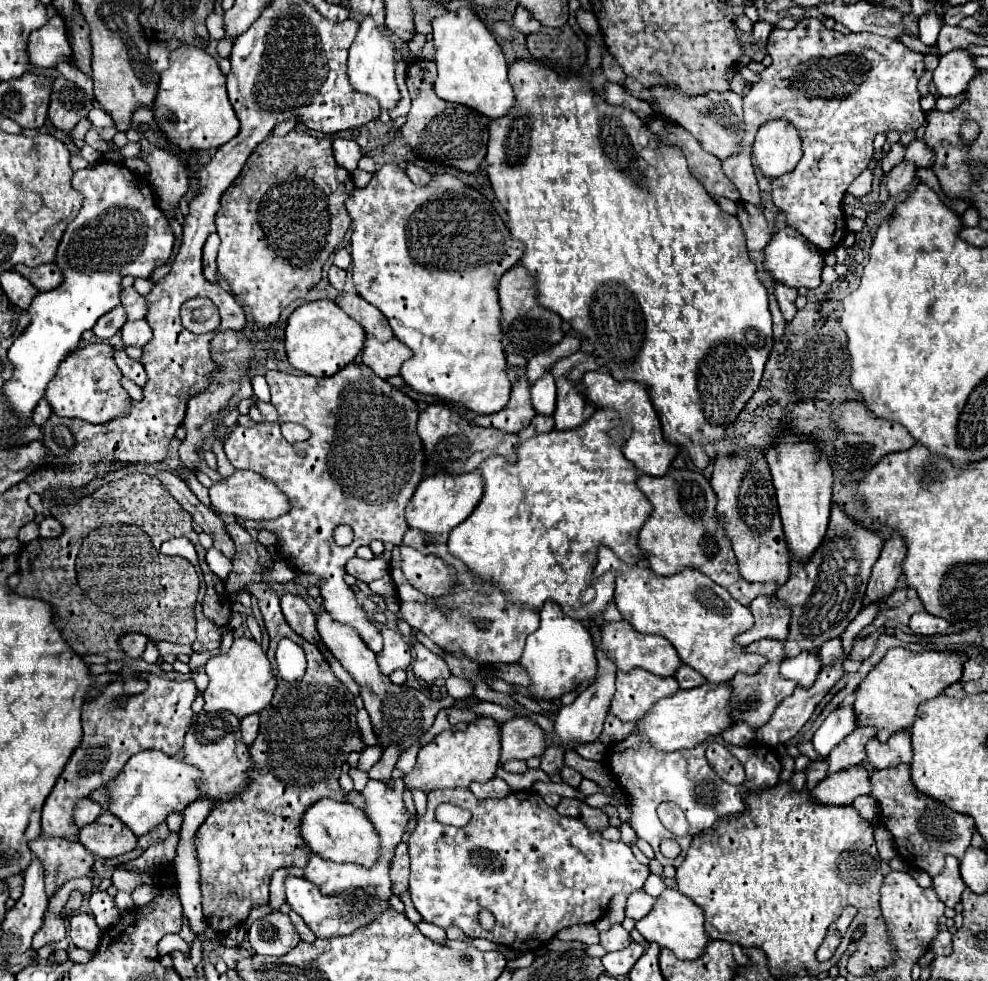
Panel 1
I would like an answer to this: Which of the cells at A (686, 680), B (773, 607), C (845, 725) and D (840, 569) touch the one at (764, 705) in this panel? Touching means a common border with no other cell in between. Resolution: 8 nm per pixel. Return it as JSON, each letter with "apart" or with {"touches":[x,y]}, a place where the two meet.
{"A":"apart","B":{"touches":[765,638]},"C":"apart","D":{"touches":[783,649]}}

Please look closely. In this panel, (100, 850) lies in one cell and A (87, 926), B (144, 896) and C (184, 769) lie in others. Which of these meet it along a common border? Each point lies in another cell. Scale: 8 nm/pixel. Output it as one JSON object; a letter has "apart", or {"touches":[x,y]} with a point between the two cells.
{"A":"apart","B":"apart","C":{"touches":[123,822]}}

